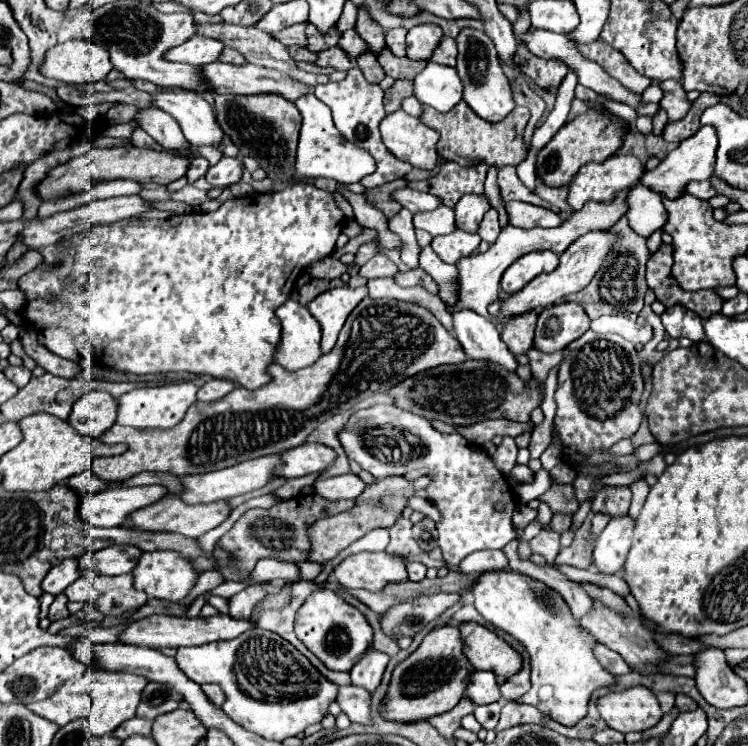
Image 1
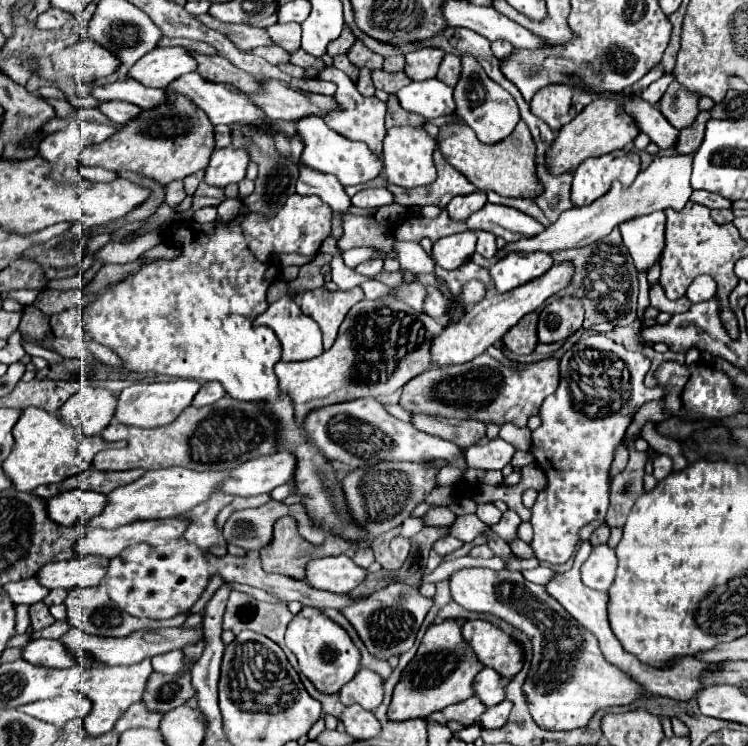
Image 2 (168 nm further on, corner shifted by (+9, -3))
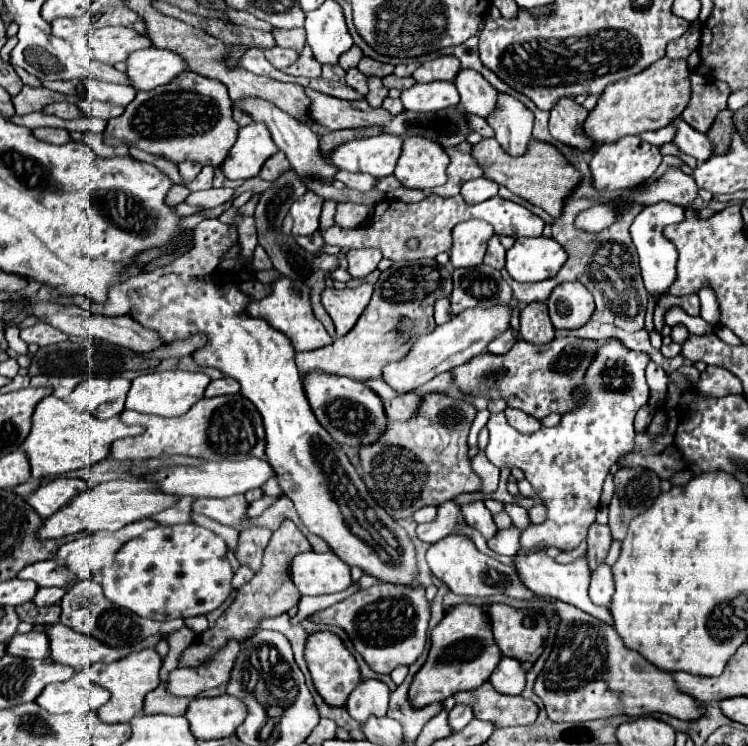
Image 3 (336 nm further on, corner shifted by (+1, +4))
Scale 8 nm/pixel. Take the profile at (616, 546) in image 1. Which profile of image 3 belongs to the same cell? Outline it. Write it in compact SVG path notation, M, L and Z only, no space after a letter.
M603 561L603 563L599 563L599 565L597 565L597 569L595 569L595 571L593 571L593 575L591 575L589 597L591 597L591 601L593 601L593 603L609 607L613 591L615 591L613 571L611 571L611 567Z

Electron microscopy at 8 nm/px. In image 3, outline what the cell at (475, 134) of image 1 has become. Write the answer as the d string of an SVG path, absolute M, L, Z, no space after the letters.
M481 139L477 145L473 145L471 155L483 169L485 179L505 185L511 193L523 197L525 201L533 205L539 205L551 217L559 217L563 199L579 183L579 171L575 171L575 167L567 163L561 151L555 149L551 143L545 143L539 139L531 139L525 155L521 157L511 157L507 151L503 151L503 147L495 139Z

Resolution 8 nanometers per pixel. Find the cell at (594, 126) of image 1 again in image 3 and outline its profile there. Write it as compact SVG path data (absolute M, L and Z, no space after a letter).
M663 57L663 61L647 67L643 73L623 79L615 85L609 85L599 97L593 111L589 111L583 129L585 135L595 141L595 145L615 143L625 135L639 135L643 131L655 131L669 125L675 117L679 117L689 101L689 69L687 61L671 61Z

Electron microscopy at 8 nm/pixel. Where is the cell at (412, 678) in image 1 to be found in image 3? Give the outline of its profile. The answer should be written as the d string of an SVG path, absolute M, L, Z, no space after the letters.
M457 605L445 613L439 625L431 631L431 647L427 661L415 673L409 687L409 703L425 707L435 701L445 701L459 691L471 691L489 681L495 665L501 661L501 651L495 645L487 611L475 605Z

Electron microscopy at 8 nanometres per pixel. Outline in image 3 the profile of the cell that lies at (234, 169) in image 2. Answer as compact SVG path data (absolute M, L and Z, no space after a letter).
M247 125L239 129L237 141L231 147L227 159L221 165L221 171L227 179L249 179L257 177L261 165L277 153L271 135L267 133L265 125Z

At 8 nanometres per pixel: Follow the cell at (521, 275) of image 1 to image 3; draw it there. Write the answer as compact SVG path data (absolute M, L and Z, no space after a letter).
M519 237L507 251L505 269L515 281L543 281L553 277L563 261L567 259L565 249L549 237Z

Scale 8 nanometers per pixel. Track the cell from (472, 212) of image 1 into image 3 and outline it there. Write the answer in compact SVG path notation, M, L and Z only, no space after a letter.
M479 177L479 179L467 181L467 183L461 187L461 195L463 195L465 203L475 205L475 203L481 203L481 201L487 201L487 199L495 197L495 195L497 195L497 189L499 189L497 183L485 179L485 177Z

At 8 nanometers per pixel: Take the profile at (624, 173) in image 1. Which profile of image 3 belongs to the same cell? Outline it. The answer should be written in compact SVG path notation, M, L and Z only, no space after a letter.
M631 135L619 139L617 143L603 143L595 147L595 153L589 161L589 169L593 177L593 187L597 191L619 191L647 181L655 173L659 163L661 163L659 149L655 145L641 141L637 135Z

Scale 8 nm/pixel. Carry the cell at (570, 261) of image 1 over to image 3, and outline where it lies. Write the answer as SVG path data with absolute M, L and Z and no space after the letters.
M493 305L493 307L471 307L465 309L463 313L455 315L451 321L437 325L433 333L419 337L415 345L411 347L411 353L403 357L403 361L389 363L387 369L383 369L383 379L397 391L397 393L407 393L429 379L433 379L439 373L451 371L453 367L469 363L475 355L483 353L489 341L499 337L501 333L507 331L509 319L513 315L513 305Z

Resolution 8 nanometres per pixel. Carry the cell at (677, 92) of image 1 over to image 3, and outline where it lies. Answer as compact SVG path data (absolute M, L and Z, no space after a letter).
M691 73L689 81L691 81L691 99L681 117L693 129L705 133L707 125L711 125L711 121L715 119L715 113L727 107L727 97L731 91L727 89L725 83L721 85L721 81L715 81L699 73Z

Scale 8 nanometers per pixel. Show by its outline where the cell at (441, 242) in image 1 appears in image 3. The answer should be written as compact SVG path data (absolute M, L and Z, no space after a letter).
M471 219L471 221L463 221L455 225L453 227L453 247L449 253L451 265L455 269L481 265L487 241L493 233L495 231L491 229L491 225L479 219Z

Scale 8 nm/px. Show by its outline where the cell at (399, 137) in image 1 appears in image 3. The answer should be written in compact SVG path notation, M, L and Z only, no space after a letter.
M411 135L403 137L401 157L393 175L405 187L425 191L443 185L443 181L447 179L445 175L447 165L449 165L449 155L437 141Z

